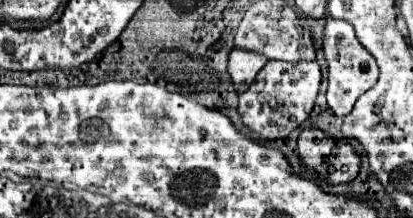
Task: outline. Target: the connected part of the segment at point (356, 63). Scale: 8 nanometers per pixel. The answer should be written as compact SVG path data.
M327 19L327 25L325 25L323 55L327 61L327 75L329 75L327 103L335 115L345 117L353 109L359 95L375 85L375 81L379 77L377 63L369 55L369 51L357 41L353 27L345 21L333 21L333 19Z

